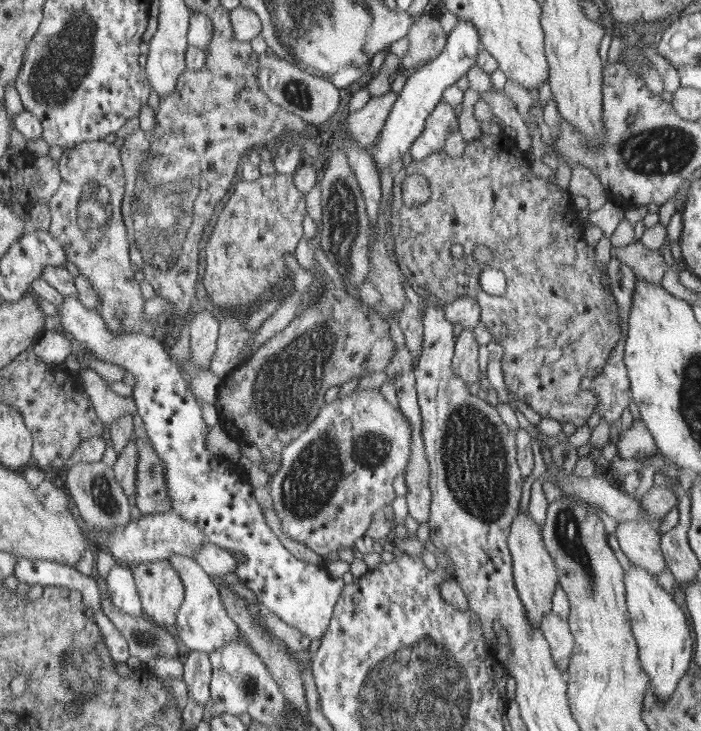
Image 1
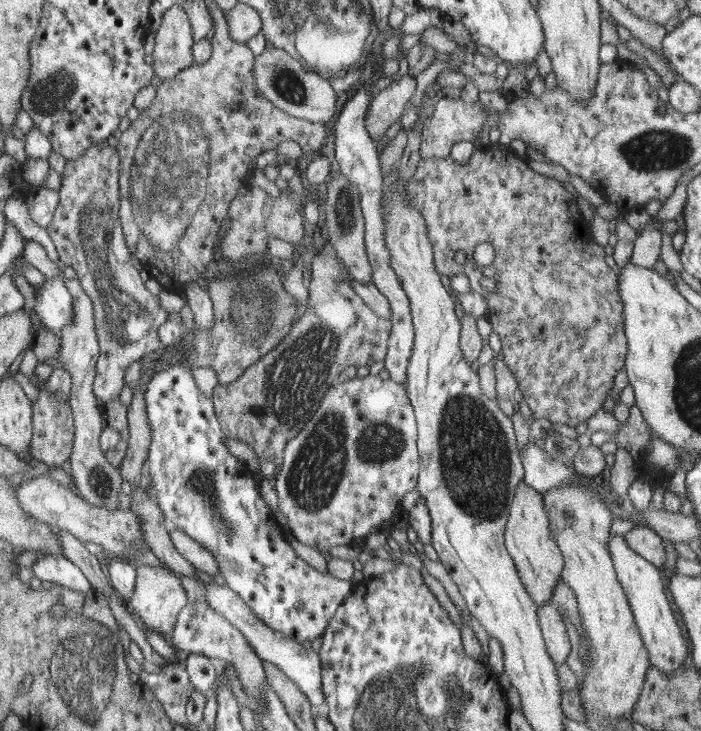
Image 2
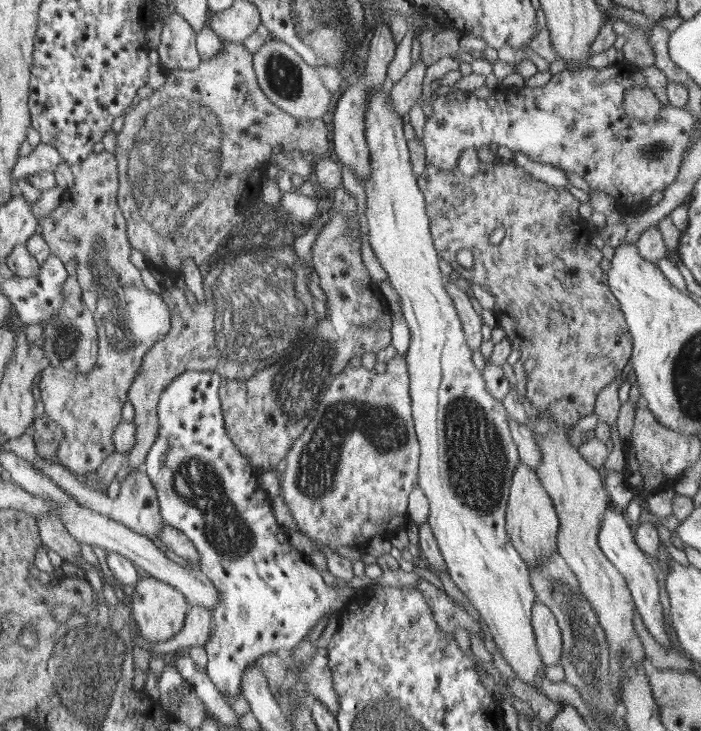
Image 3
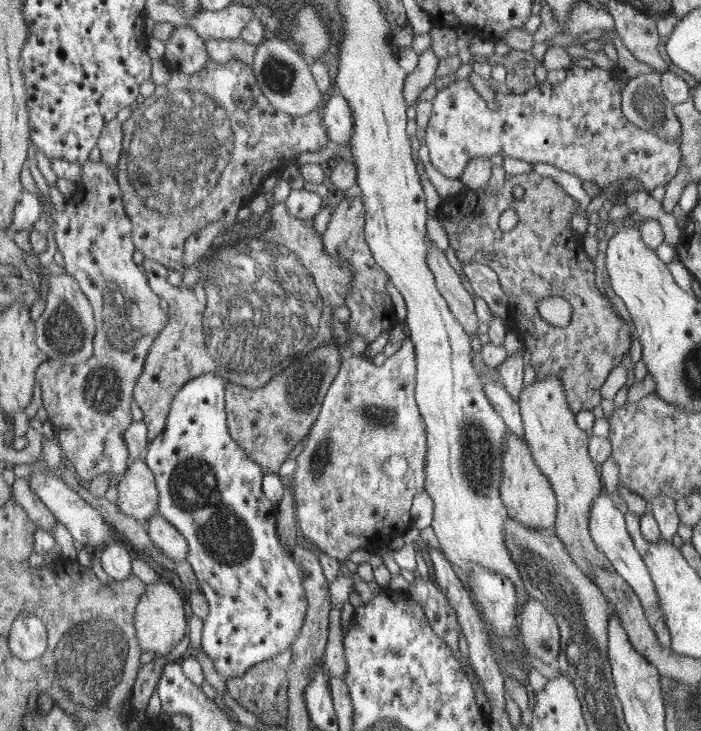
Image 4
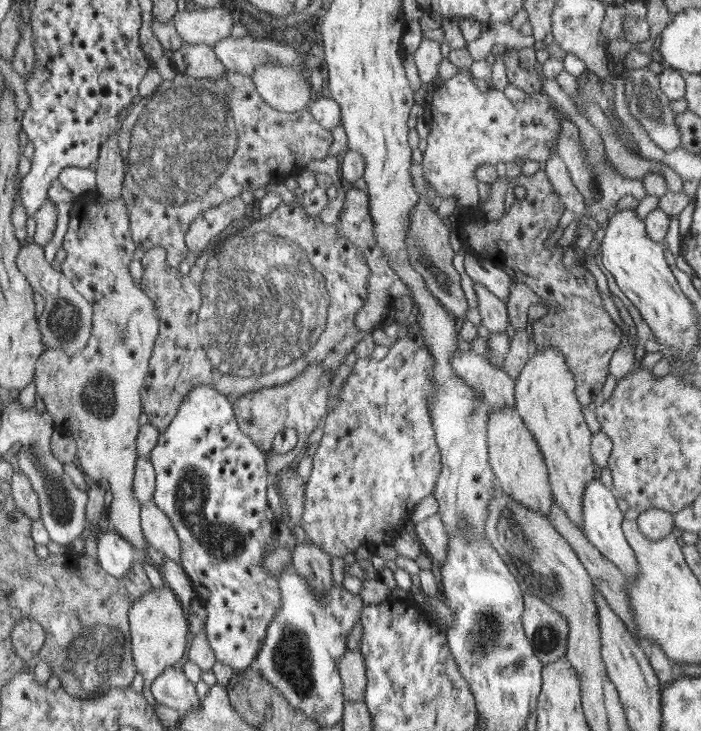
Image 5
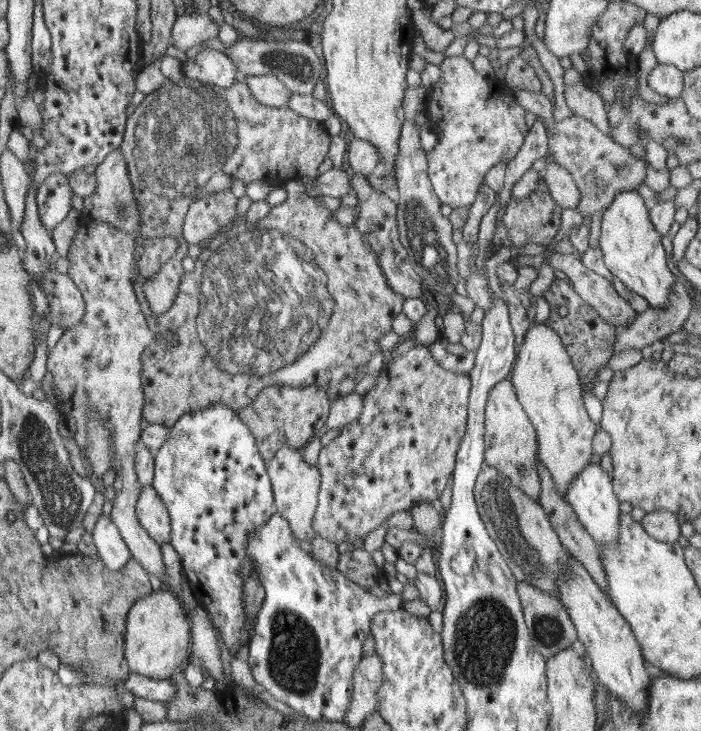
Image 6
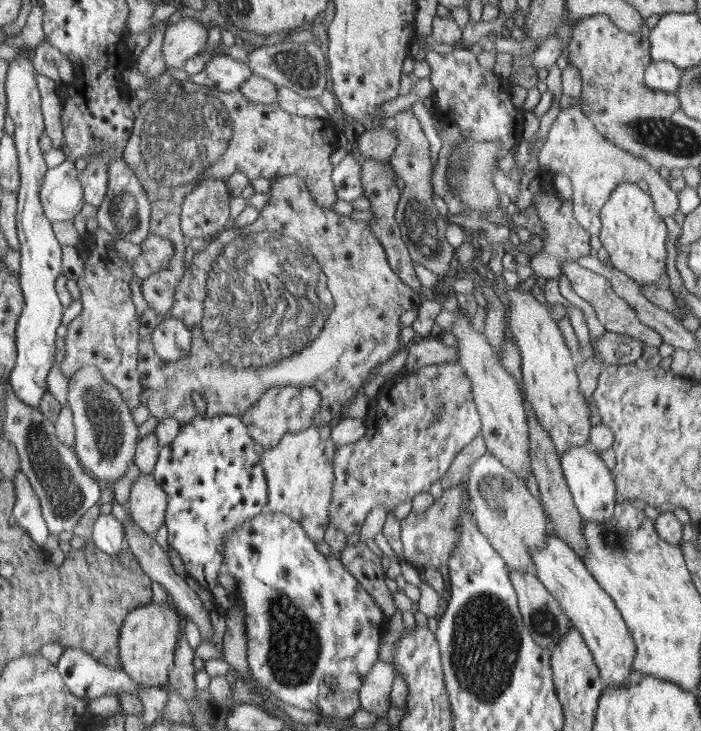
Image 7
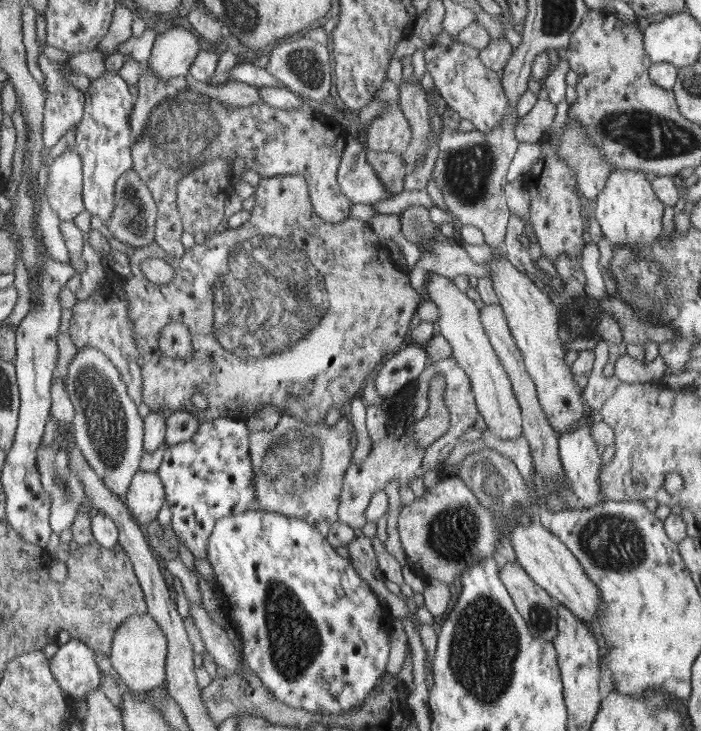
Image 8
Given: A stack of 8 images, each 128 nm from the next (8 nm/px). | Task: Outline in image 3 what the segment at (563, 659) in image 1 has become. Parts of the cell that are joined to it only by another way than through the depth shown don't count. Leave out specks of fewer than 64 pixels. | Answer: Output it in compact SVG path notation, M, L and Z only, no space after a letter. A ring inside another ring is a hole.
M535 601L530 612L530 623L534 629L535 644L545 666L559 664L562 656L561 629L554 613L541 602Z

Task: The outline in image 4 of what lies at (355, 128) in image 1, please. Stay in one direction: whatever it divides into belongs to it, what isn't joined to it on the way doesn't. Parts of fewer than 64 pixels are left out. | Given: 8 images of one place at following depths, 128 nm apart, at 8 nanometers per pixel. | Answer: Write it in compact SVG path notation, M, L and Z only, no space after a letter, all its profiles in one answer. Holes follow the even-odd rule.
M431 47L425 48L419 55L416 67L407 73L406 84L403 86L404 99L414 101L421 90L425 88L432 78L434 78L435 67L437 66L438 58L431 50Z

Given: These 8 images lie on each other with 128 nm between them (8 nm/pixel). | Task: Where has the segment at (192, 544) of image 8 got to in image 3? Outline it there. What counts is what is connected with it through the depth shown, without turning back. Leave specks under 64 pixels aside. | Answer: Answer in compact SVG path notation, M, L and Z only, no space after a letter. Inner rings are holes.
M216 371L182 372L176 376L158 400L158 436L145 455L143 470L156 490L163 524L180 530L195 547L197 568L215 587L218 599L211 610L212 631L203 646L206 674L224 702L239 694L239 682L248 662L263 654L292 650L306 639L306 634L327 614L336 614L355 588L341 582L329 588L317 570L288 543L288 534L275 522L271 502L259 490L255 474L245 457L231 443L223 429L217 399L217 386L223 376Z

